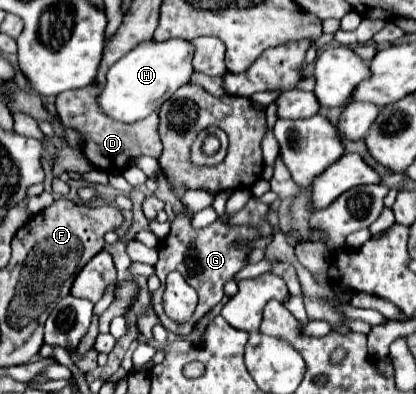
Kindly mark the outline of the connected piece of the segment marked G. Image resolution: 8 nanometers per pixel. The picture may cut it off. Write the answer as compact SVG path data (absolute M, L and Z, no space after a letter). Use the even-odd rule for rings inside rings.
M180 213L176 215L176 219L172 221L172 229L170 233L160 241L160 261L156 263L156 275L162 279L162 287L158 291L152 293L152 305L154 311L160 319L160 323L176 333L176 335L188 335L196 321L206 315L216 303L222 301L224 297L224 285L234 279L234 275L248 265L248 255L252 251L252 241L260 239L262 231L254 225L234 225L226 219L216 219L212 225L204 227L204 229L194 229L192 227L192 217L190 213ZM170 271L178 271L182 273L182 277L186 279L186 283L190 287L194 287L194 291L198 293L198 305L196 311L192 313L192 317L186 323L176 323L172 321L164 311L162 311L162 291L164 291L164 283L166 283L166 275Z

